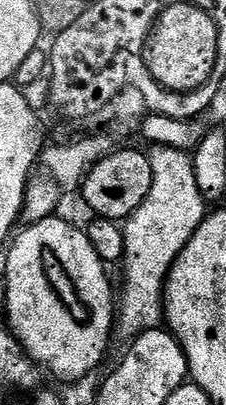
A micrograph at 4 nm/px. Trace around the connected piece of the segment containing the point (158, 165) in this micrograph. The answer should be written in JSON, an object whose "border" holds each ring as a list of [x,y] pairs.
{"border":[[[153,147],[148,152],[151,161],[151,193],[139,209],[124,220],[125,292],[119,295],[119,327],[136,337],[143,331],[162,326],[165,317],[165,283],[169,270],[189,244],[197,226],[207,218],[207,204],[195,185],[195,169],[190,152]]]}

